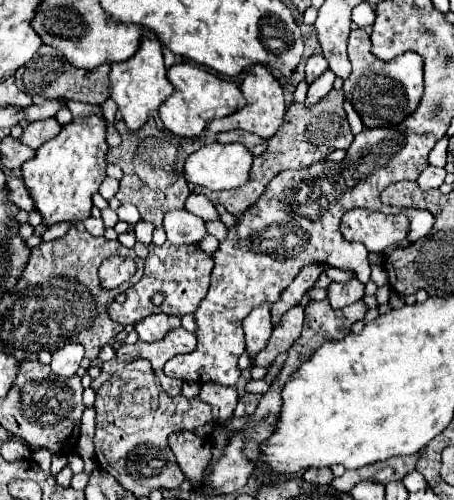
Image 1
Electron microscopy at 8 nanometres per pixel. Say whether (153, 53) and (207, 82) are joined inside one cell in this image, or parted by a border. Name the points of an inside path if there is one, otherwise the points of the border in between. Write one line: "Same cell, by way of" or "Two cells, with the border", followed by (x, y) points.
Two cells, with the border (158, 113), (159, 107), (161, 107), (161, 105), (174, 93), (173, 84), (171, 83), (171, 81), (169, 81), (169, 78), (167, 77), (168, 68)

